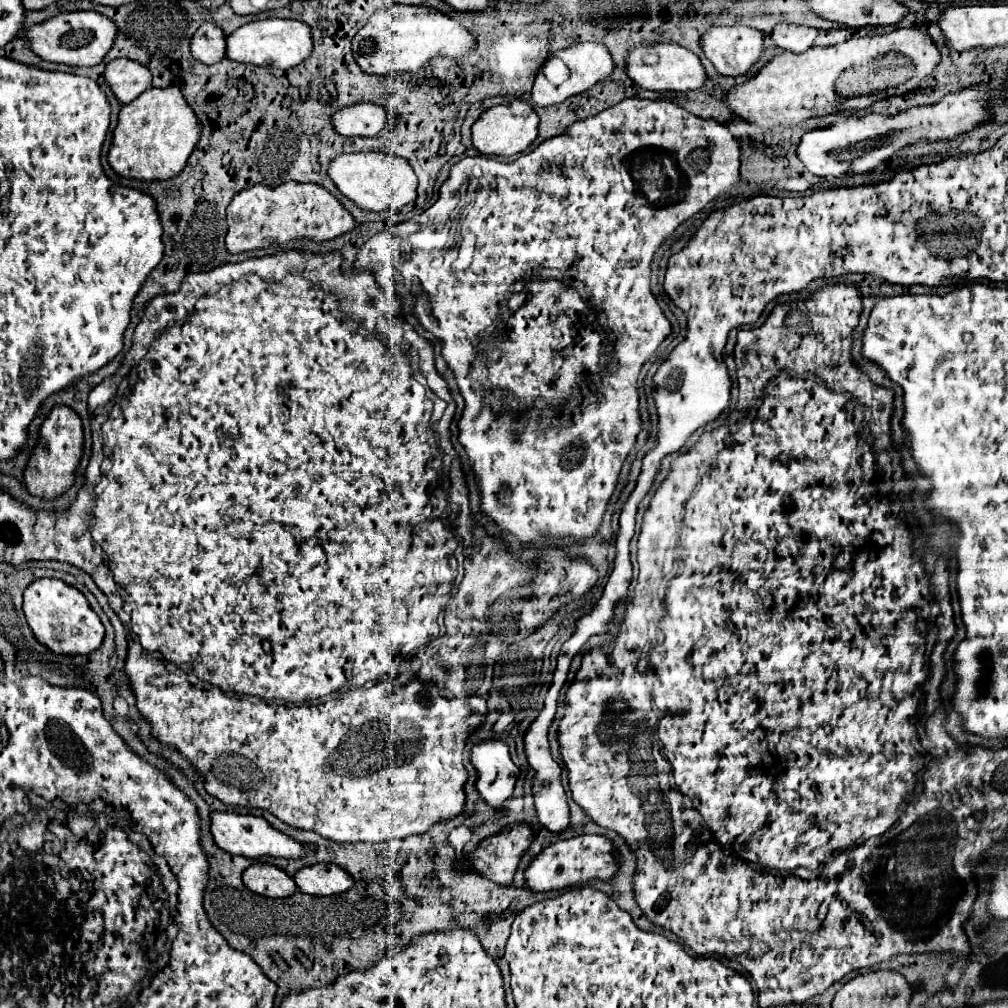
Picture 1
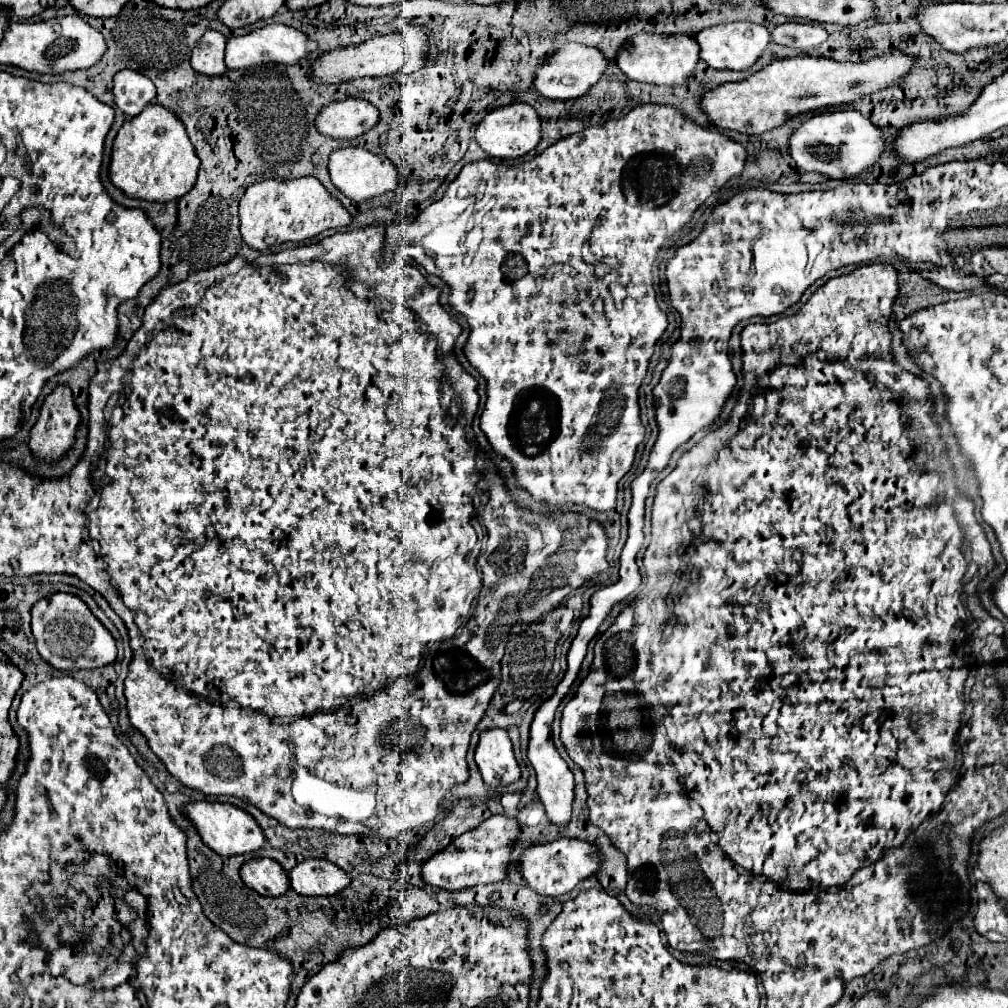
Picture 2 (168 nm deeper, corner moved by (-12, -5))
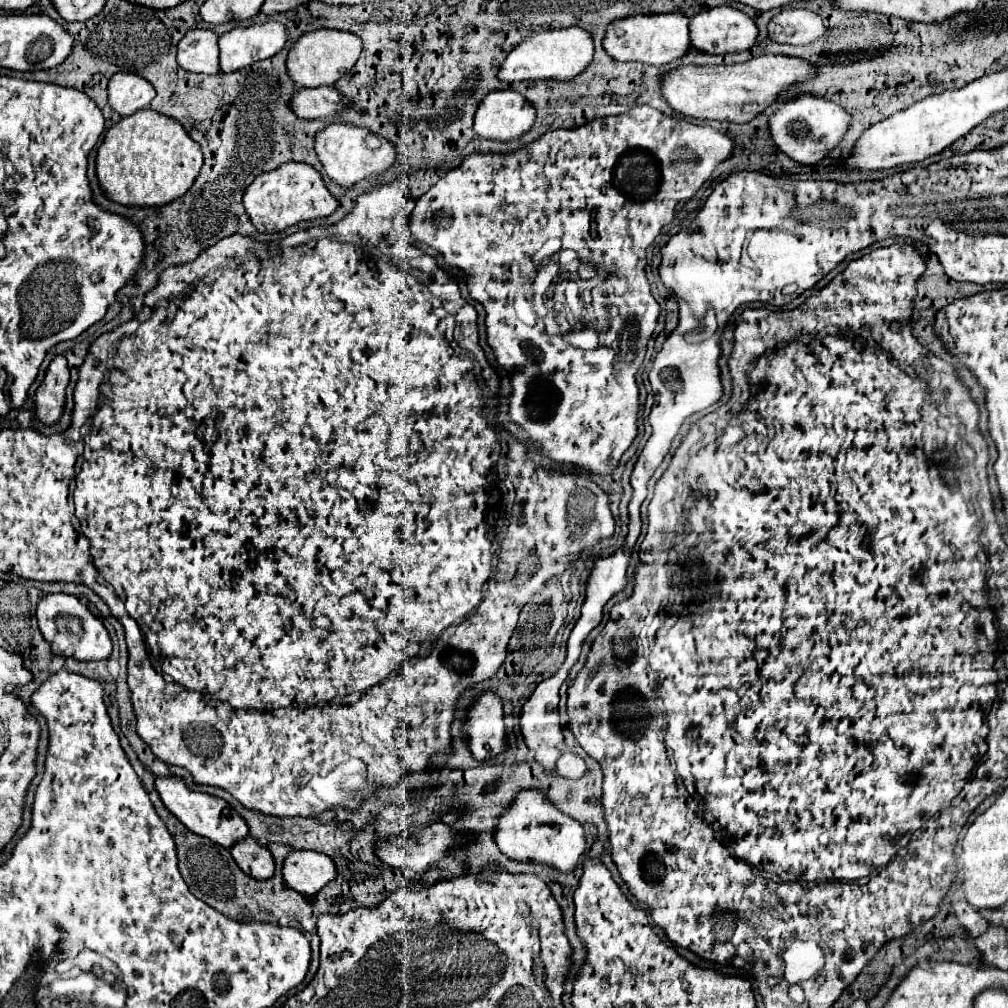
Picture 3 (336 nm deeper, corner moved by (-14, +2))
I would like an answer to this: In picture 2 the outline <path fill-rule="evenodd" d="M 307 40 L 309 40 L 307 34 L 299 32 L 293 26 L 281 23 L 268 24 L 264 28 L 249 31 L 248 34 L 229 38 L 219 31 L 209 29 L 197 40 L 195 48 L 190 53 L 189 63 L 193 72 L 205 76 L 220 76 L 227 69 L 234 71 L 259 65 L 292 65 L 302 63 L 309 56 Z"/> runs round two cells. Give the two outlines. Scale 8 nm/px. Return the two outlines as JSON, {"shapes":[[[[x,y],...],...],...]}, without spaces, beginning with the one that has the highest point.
{"shapes":[[[[268,24],[242,36],[229,37],[225,44],[224,62],[227,69],[243,70],[250,67],[292,65],[302,63],[309,56],[308,36],[290,25]]],[[[206,30],[197,40],[189,56],[193,72],[205,76],[220,76],[227,71],[224,62],[227,37],[216,30]]]]}

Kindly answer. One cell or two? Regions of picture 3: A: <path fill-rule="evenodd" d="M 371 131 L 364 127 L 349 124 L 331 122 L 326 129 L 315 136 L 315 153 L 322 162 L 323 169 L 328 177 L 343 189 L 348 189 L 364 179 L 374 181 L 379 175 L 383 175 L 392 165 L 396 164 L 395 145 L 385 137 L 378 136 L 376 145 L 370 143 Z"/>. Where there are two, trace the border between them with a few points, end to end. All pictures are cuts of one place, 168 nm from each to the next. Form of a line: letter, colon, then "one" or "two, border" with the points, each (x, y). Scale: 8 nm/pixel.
A: one

